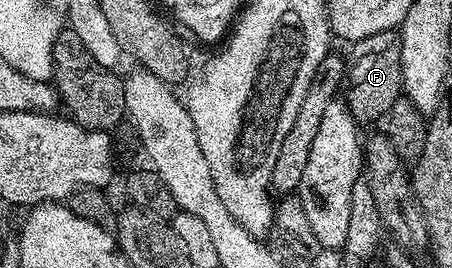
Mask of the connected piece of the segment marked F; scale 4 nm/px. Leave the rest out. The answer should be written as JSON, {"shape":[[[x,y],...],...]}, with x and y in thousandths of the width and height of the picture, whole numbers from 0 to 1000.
{"shape":[[[838,119],[819,127],[819,142],[785,153],[783,179],[805,194],[788,228],[777,228],[774,280],[765,299],[765,384],[774,425],[788,448],[790,466],[823,463],[832,444],[856,437],[863,396],[872,396],[876,373],[887,369],[894,310],[889,306],[889,172],[885,168],[885,123]]]}

